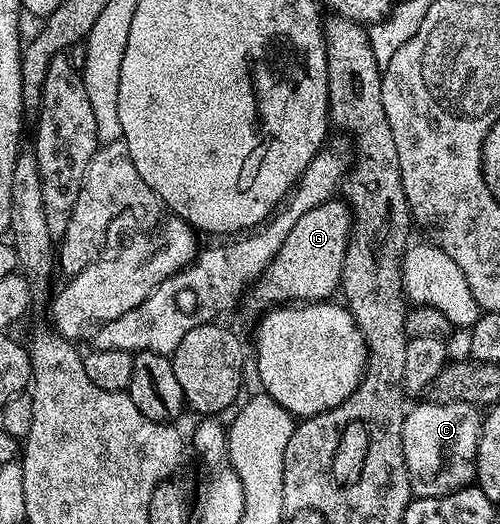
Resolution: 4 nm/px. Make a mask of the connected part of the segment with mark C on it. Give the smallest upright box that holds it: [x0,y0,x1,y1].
[402,401,483,499]

